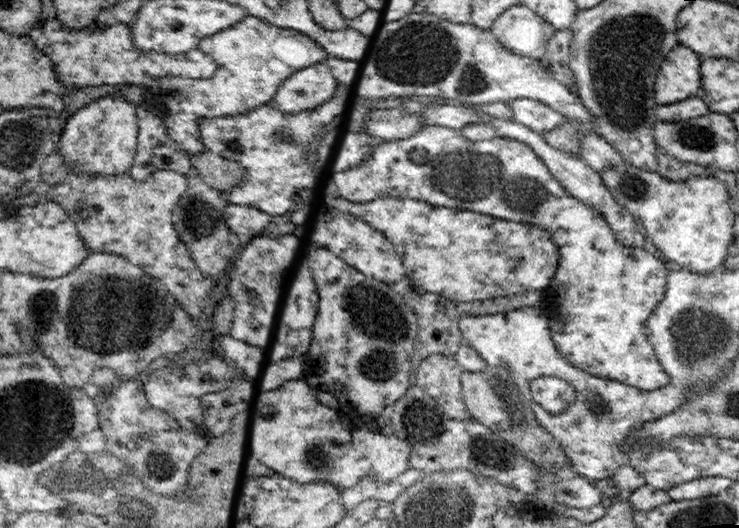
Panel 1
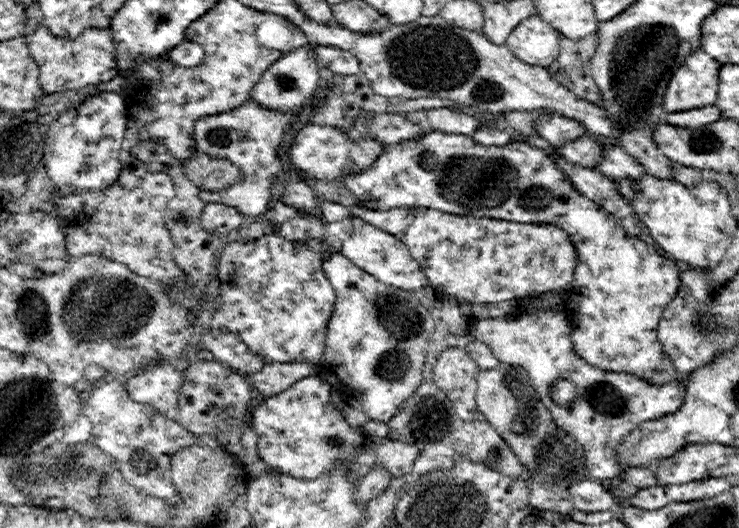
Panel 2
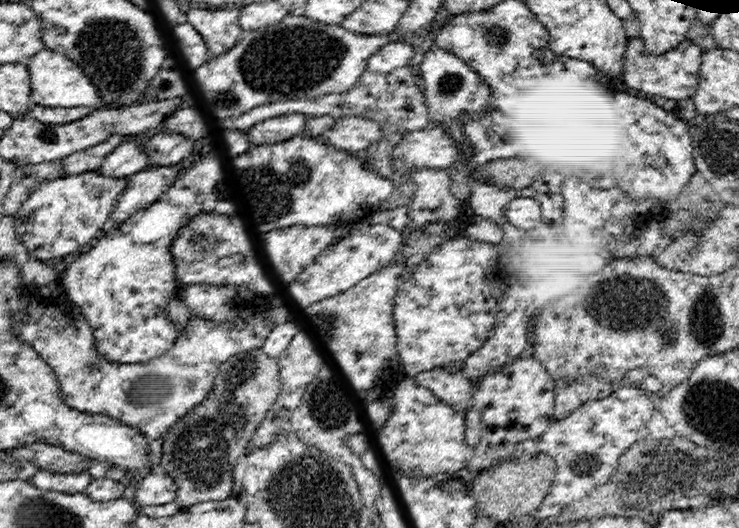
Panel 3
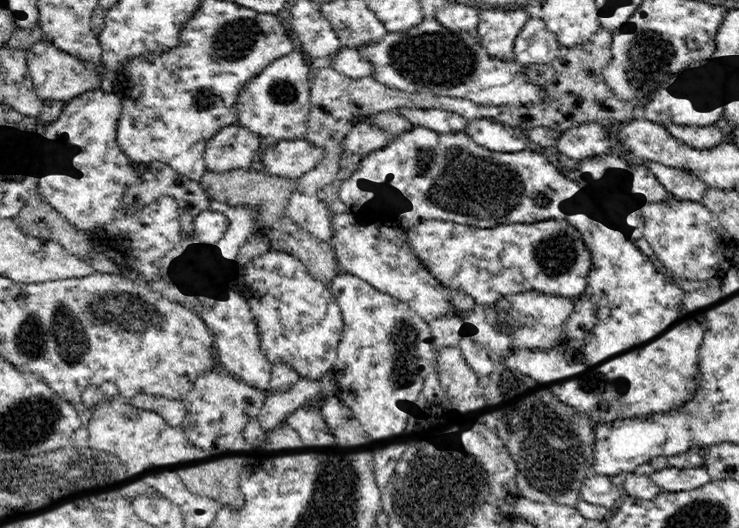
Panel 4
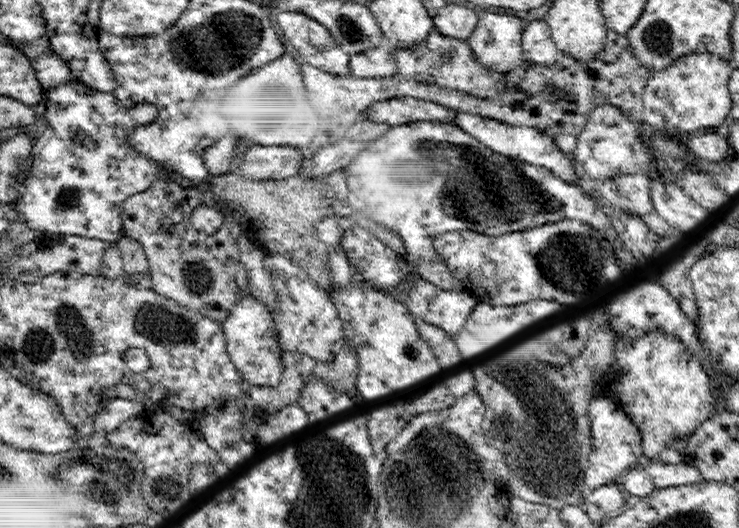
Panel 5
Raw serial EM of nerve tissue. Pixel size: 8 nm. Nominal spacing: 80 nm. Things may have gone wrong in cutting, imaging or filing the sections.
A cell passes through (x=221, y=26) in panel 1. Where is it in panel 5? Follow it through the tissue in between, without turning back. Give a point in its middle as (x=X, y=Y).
(x=138, y=7)

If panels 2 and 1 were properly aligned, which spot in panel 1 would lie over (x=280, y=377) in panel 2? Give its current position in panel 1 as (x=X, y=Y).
(x=273, y=377)

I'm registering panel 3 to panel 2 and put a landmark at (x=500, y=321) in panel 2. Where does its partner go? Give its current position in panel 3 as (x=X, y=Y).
(x=256, y=313)

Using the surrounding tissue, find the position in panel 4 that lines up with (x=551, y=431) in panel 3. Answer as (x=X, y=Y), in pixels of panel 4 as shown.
(x=183, y=441)

